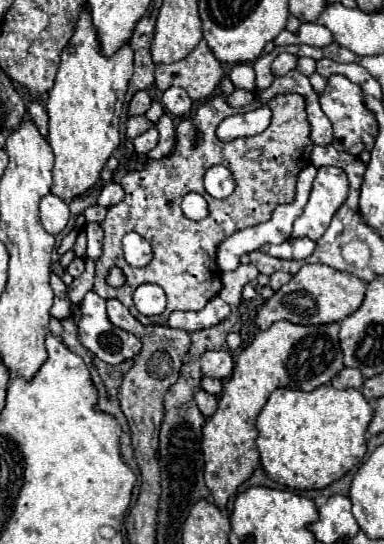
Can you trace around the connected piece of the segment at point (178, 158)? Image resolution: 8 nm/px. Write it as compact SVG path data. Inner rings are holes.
M223 93L207 99L191 117L185 117L177 125L177 143L167 157L157 161L151 159L141 171L129 171L121 179L125 199L119 205L109 207L107 217L101 223L105 237L103 253L97 259L95 273L95 293L99 297L119 299L143 325L165 325L171 311L199 311L207 305L209 299L217 295L217 291L221 289L221 271L215 263L217 247L233 233L269 219L277 203L293 201L297 175L309 165L309 155L313 149L313 141L309 139L311 127L305 113L305 99L297 93L275 95L269 101L269 109L273 115L271 125L263 133L253 137L239 137L229 143L217 139L215 129L225 117L247 113L259 107L261 101L257 99L239 109L229 107ZM249 149L259 149L261 159L247 159L245 155ZM213 165L225 165L237 181L237 189L225 199L213 199L203 187L203 175ZM191 191L203 195L205 201L209 201L209 215L201 221L191 221L181 211L181 199ZM129 231L139 233L151 243L153 261L147 267L135 269L123 259L121 239ZM111 267L121 267L127 275L127 283L123 287L109 287L105 283L105 275ZM143 283L155 283L165 291L167 307L161 315L145 317L135 309L133 291Z

